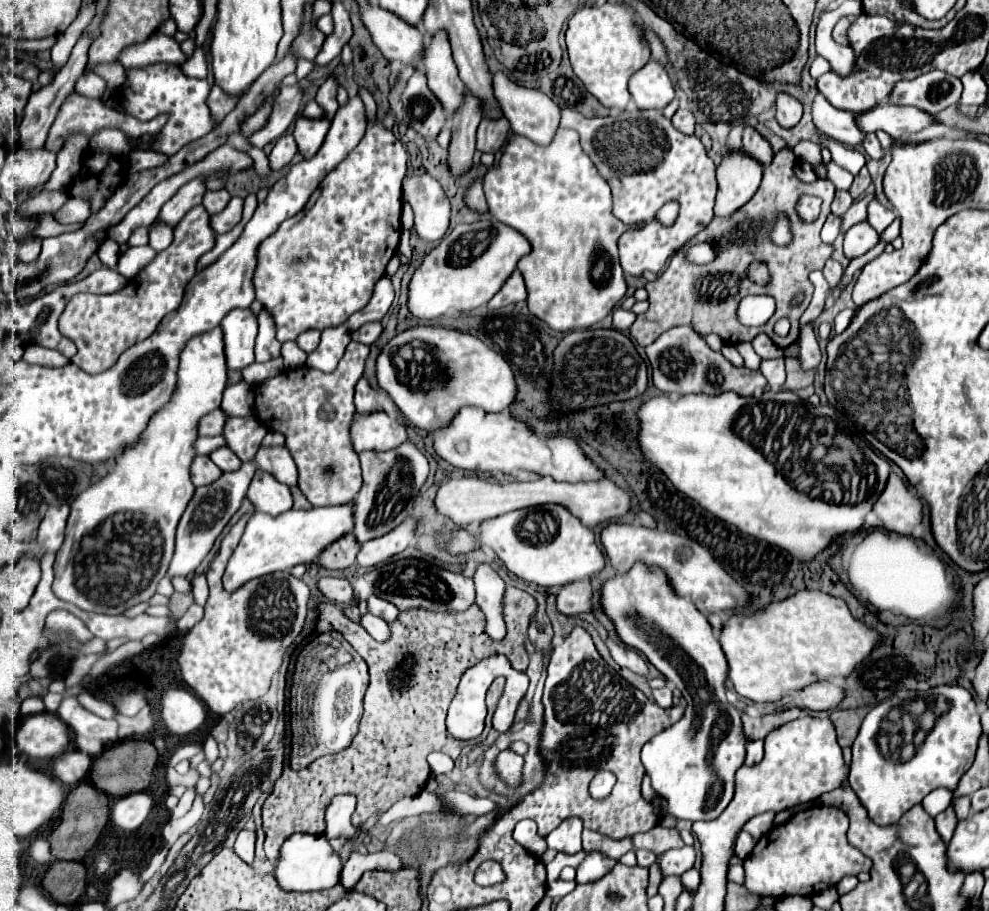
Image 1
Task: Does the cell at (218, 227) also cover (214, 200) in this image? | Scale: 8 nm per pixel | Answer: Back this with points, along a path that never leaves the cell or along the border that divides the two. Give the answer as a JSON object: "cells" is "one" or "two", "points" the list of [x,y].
{"cells":"two","points":[[210,216],[216,215],[217,213],[224,211],[227,208],[227,205],[229,204],[229,201],[231,200],[232,196]]}

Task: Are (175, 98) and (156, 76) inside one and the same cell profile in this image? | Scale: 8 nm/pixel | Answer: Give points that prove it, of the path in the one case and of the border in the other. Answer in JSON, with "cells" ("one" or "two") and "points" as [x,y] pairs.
{"cells":"one","points":[[167,87]]}

